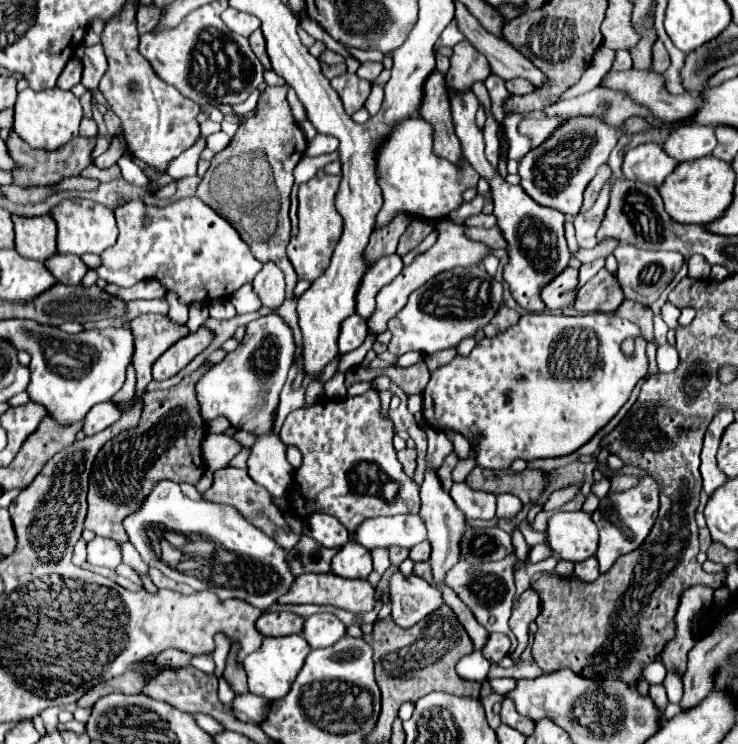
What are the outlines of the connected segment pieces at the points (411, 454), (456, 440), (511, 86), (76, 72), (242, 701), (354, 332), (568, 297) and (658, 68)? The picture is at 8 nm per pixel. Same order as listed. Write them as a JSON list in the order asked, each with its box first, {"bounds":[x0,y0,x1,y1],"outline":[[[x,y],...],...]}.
[{"bounds":[397,448,417,476],"outline":[[[403,448],[403,450],[397,452],[397,456],[399,456],[399,462],[403,464],[403,470],[409,476],[413,476],[415,466],[417,466],[417,450],[415,448]]]},{"bounds":[445,430,471,458],"outline":[[[445,430],[445,434],[447,434],[447,438],[453,442],[453,448],[455,448],[455,452],[459,454],[459,458],[467,458],[469,448],[471,448],[469,440],[467,440],[463,434],[453,432],[453,430]]]},{"bounds":[505,80,535,94],"outline":[[[507,80],[505,86],[511,94],[531,94],[535,90],[533,84],[527,84],[527,80]]]},{"bounds":[57,58,81,90],"outline":[[[71,58],[67,62],[67,66],[63,68],[63,72],[61,72],[61,76],[57,80],[57,86],[61,90],[71,90],[71,86],[79,84],[79,80],[81,80],[81,60],[79,58]]]},{"bounds":[233,692,269,724],"outline":[[[251,692],[235,696],[233,698],[233,708],[241,710],[251,722],[257,722],[257,724],[261,724],[269,714],[269,702],[265,698],[259,698],[259,696],[251,694]]]},{"bounds":[339,314,367,354],"outline":[[[357,314],[343,320],[341,336],[339,336],[339,354],[347,354],[363,344],[367,336],[367,322]]]},{"bounds":[541,268,577,310],"outline":[[[565,268],[559,276],[555,276],[549,284],[541,290],[541,300],[549,310],[571,306],[575,300],[575,286],[577,286],[577,270]]]},{"bounds":[651,43,670,74],"outline":[[[655,43],[652,47],[652,54],[651,69],[660,74],[664,73],[670,65],[669,55],[668,52],[666,54],[664,45]]]}]

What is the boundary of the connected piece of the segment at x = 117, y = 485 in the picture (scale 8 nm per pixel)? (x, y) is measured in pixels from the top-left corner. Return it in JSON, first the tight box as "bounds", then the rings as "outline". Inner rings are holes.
{"bounds":[85,364,213,540],"outline":[[[203,364],[191,376],[185,376],[177,386],[159,392],[145,392],[143,416],[137,428],[109,440],[97,454],[89,478],[89,510],[85,528],[97,536],[127,540],[121,520],[143,502],[143,496],[157,480],[195,484],[205,472],[201,442],[207,436],[207,424],[201,416],[201,406],[195,396],[195,384],[213,364]],[[143,474],[143,484],[141,484]]]}

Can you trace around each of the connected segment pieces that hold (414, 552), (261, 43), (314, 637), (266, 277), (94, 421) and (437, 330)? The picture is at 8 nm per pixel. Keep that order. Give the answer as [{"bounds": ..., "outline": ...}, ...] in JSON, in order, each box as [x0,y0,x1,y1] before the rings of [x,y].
[{"bounds":[409,540,431,562],"outline":[[[427,540],[421,542],[421,544],[417,544],[415,548],[411,548],[411,554],[409,554],[409,558],[413,558],[415,562],[429,560],[429,556],[431,556],[431,544]]]},{"bounds":[249,30,271,70],"outline":[[[255,30],[255,32],[249,36],[249,44],[251,44],[251,50],[259,56],[263,68],[265,68],[265,70],[271,70],[271,62],[269,62],[267,50],[265,50],[265,38],[263,38],[263,32],[261,32],[261,30]]]},{"bounds":[303,614,347,648],"outline":[[[313,614],[305,620],[303,638],[311,648],[329,648],[347,634],[345,624],[333,614]]]},{"bounds":[253,262,285,310],"outline":[[[265,262],[261,272],[253,280],[253,288],[263,302],[263,306],[275,310],[285,300],[285,278],[275,262]]]},{"bounds":[83,402,121,436],"outline":[[[101,402],[95,404],[95,408],[91,408],[91,412],[87,412],[85,416],[85,424],[83,424],[83,432],[87,436],[97,434],[101,430],[105,430],[107,426],[111,426],[113,422],[117,422],[121,418],[121,408],[113,402]]]},{"bounds":[389,264,503,356],"outline":[[[481,264],[441,272],[439,276],[417,288],[409,296],[405,308],[389,320],[389,330],[393,334],[389,352],[401,356],[415,350],[423,356],[429,356],[445,348],[457,348],[461,340],[475,336],[477,330],[485,328],[491,322],[491,318],[503,306],[503,292],[503,282],[489,276]]]}]

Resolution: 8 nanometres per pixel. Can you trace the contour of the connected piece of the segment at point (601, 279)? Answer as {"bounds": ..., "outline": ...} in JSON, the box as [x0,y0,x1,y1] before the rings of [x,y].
{"bounds":[575,268,623,312],"outline":[[[601,268],[579,292],[575,300],[577,312],[615,312],[623,302],[623,290],[617,276],[607,268]]]}

